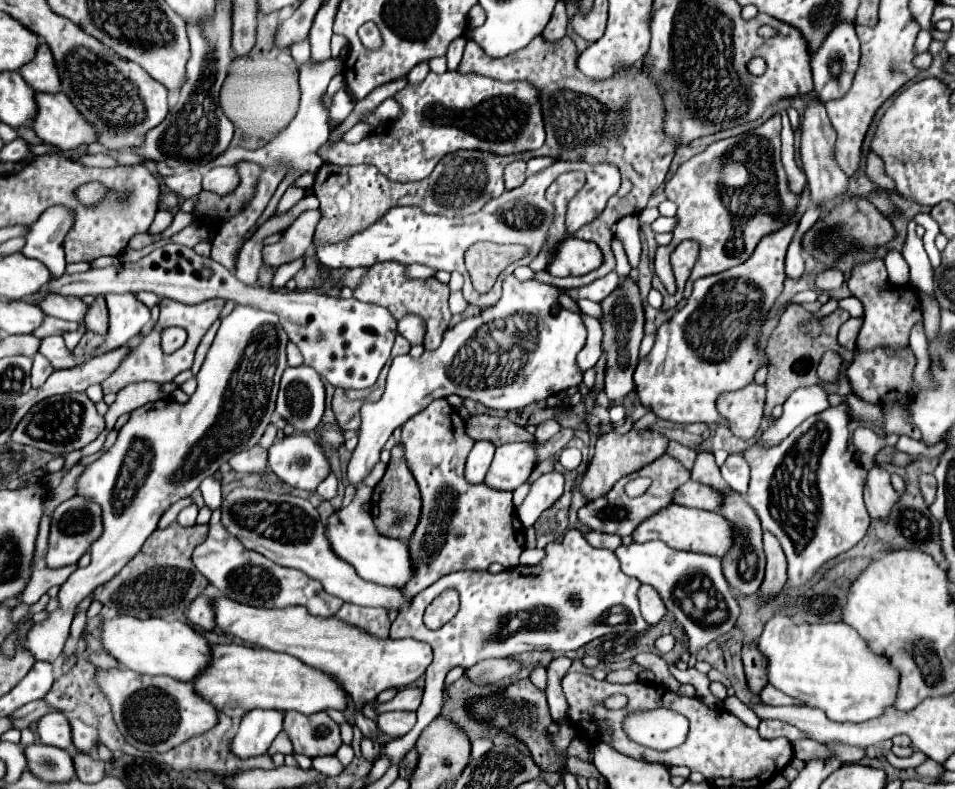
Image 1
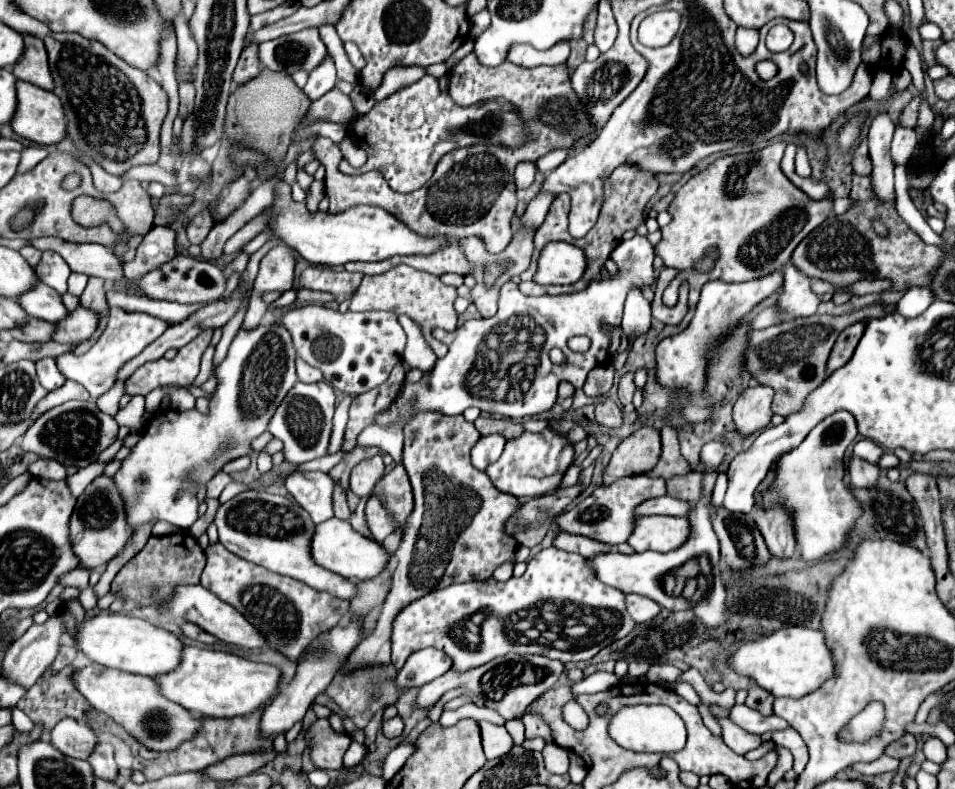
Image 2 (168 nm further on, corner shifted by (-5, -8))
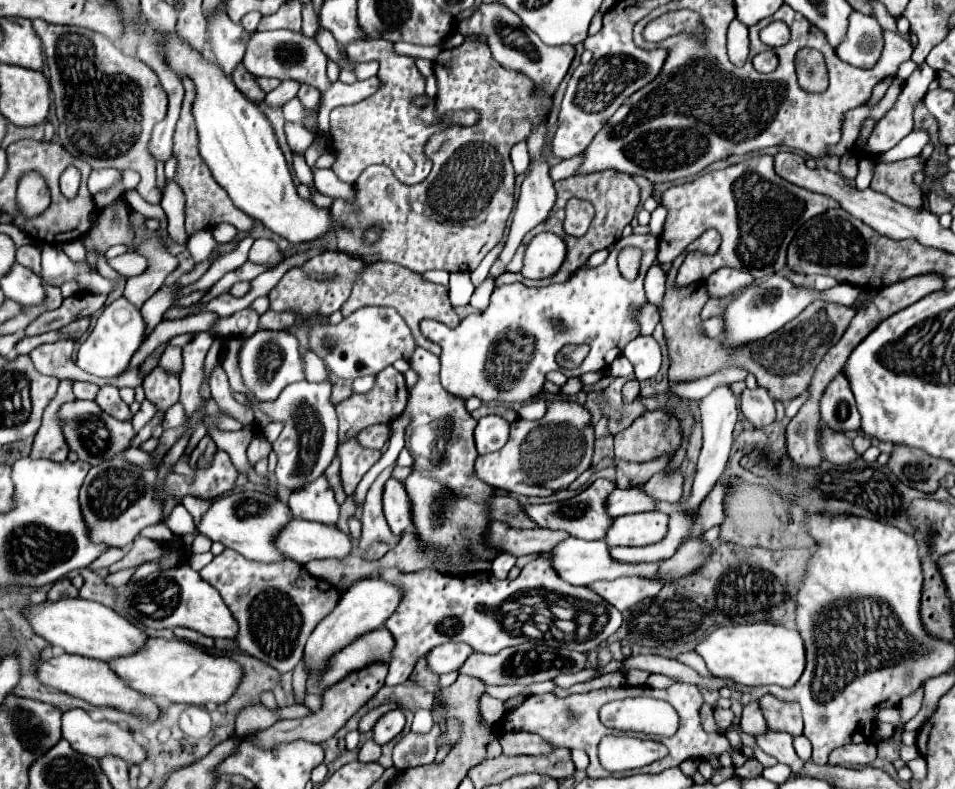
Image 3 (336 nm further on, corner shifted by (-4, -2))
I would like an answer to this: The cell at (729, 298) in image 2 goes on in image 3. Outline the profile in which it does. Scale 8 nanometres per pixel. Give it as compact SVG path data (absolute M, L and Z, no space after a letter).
M719 268L711 276L705 278L705 288L711 298L725 298L741 292L749 284L753 284L753 276L735 268Z

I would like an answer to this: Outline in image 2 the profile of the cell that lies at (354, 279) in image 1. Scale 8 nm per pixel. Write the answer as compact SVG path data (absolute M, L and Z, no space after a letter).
M298 290L296 306L300 306L302 302L306 302L306 304L328 304L328 302L332 302L332 300L334 300L332 294L314 292L314 290Z

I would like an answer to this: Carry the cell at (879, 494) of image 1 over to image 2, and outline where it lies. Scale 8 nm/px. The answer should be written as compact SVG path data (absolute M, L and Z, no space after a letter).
M852 456L848 462L848 480L856 488L868 488L870 484L876 484L878 474L880 474L880 468L870 462L864 462L862 458Z

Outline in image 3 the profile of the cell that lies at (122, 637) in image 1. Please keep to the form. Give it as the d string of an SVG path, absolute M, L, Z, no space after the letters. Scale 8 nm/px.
M63 598L59 602L47 600L41 606L29 606L29 622L35 634L43 636L53 646L65 650L67 654L79 654L105 662L123 656L133 656L139 650L143 650L149 640L143 628L119 616L115 610L83 598Z

